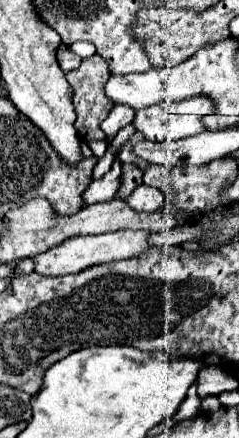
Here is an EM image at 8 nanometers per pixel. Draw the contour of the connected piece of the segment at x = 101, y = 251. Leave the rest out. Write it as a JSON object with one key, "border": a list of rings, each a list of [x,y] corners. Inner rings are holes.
{"border":[[[119,230],[119,232],[107,232],[107,234],[95,234],[95,236],[73,236],[61,242],[59,246],[49,248],[43,254],[33,256],[35,272],[41,276],[65,276],[81,272],[95,264],[105,264],[113,260],[125,260],[125,258],[137,258],[149,250],[147,244],[147,232],[143,230]]]}

